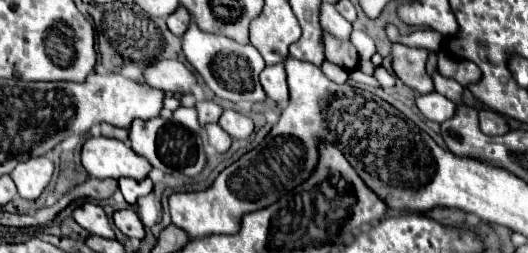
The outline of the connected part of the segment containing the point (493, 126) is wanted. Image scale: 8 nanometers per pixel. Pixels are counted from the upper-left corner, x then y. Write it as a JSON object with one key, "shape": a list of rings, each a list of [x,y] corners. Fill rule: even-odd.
{"shape":[[[484,108],[484,110],[478,112],[478,118],[480,118],[480,130],[484,134],[506,134],[510,130],[506,118],[496,114],[494,110]]]}

